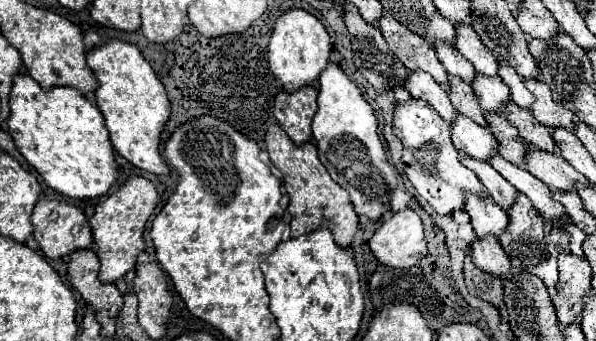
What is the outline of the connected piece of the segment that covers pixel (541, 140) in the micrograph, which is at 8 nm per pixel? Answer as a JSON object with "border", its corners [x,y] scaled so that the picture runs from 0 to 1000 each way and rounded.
{"border":[[[854,299],[851,311],[854,317],[851,317],[851,340],[847,346],[871,381],[871,393],[874,393],[874,405],[881,416],[894,422],[901,440],[918,440],[918,446],[931,446],[935,440],[935,422],[924,405],[921,375],[914,375],[908,358],[901,358],[901,346],[888,323],[878,323],[861,299]]]}

